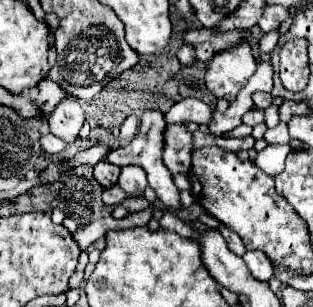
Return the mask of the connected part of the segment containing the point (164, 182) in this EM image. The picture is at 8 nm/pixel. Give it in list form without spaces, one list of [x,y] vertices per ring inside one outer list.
[[[160,109],[144,111],[136,137],[134,137],[128,145],[122,145],[122,147],[110,151],[108,157],[106,157],[106,161],[114,163],[114,165],[118,165],[118,167],[140,165],[140,167],[146,171],[146,175],[148,175],[148,183],[150,183],[150,187],[156,191],[158,199],[160,199],[160,201],[174,213],[176,209],[180,209],[180,201],[178,201],[178,189],[176,189],[176,185],[172,183],[172,173],[166,169],[166,165],[164,165],[164,161],[162,161],[164,129],[166,129],[166,121],[164,121],[164,113],[162,113]]]

